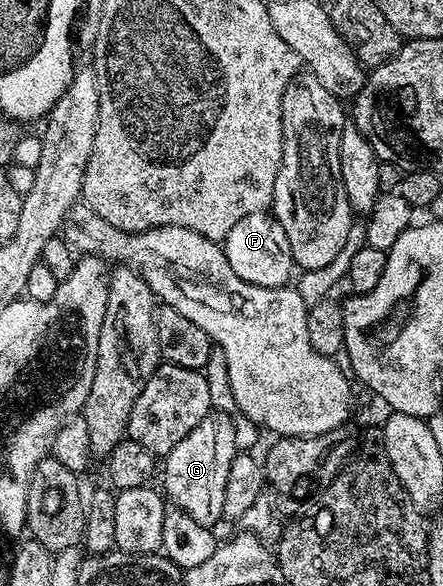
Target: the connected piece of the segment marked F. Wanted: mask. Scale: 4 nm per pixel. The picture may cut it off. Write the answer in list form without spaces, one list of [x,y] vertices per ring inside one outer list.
[[[251,213],[243,217],[223,239],[222,249],[234,274],[246,283],[256,287],[270,287],[273,284],[287,285],[291,281],[294,263],[290,244],[282,224],[271,213]]]

